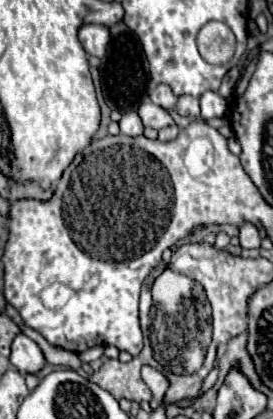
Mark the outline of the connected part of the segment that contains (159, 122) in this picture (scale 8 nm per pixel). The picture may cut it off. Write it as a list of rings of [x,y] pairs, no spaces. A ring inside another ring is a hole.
[[[145,101],[145,103],[141,103],[141,107],[139,107],[139,117],[141,117],[141,121],[143,121],[143,125],[145,127],[153,127],[153,129],[163,129],[163,127],[167,127],[167,125],[173,125],[175,121],[171,119],[171,115],[169,115],[169,111],[165,111],[163,107],[157,107],[155,103],[151,103],[151,101]]]

